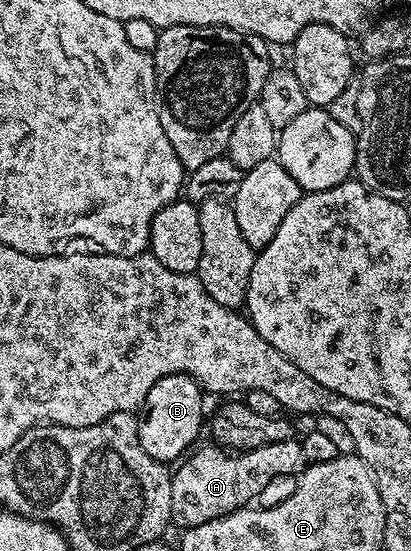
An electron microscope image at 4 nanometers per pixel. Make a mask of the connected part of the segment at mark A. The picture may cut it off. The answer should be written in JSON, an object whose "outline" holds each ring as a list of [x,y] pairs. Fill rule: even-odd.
{"outline":[[[295,439],[236,453],[228,451],[222,444],[214,444],[200,444],[194,451],[188,452],[178,462],[179,470],[176,468],[172,472],[171,519],[176,526],[180,525],[180,530],[201,527],[201,523],[209,523],[209,519],[221,519],[233,511],[248,508],[254,502],[251,500],[261,496],[274,481],[298,478],[307,465],[299,441]]]}

